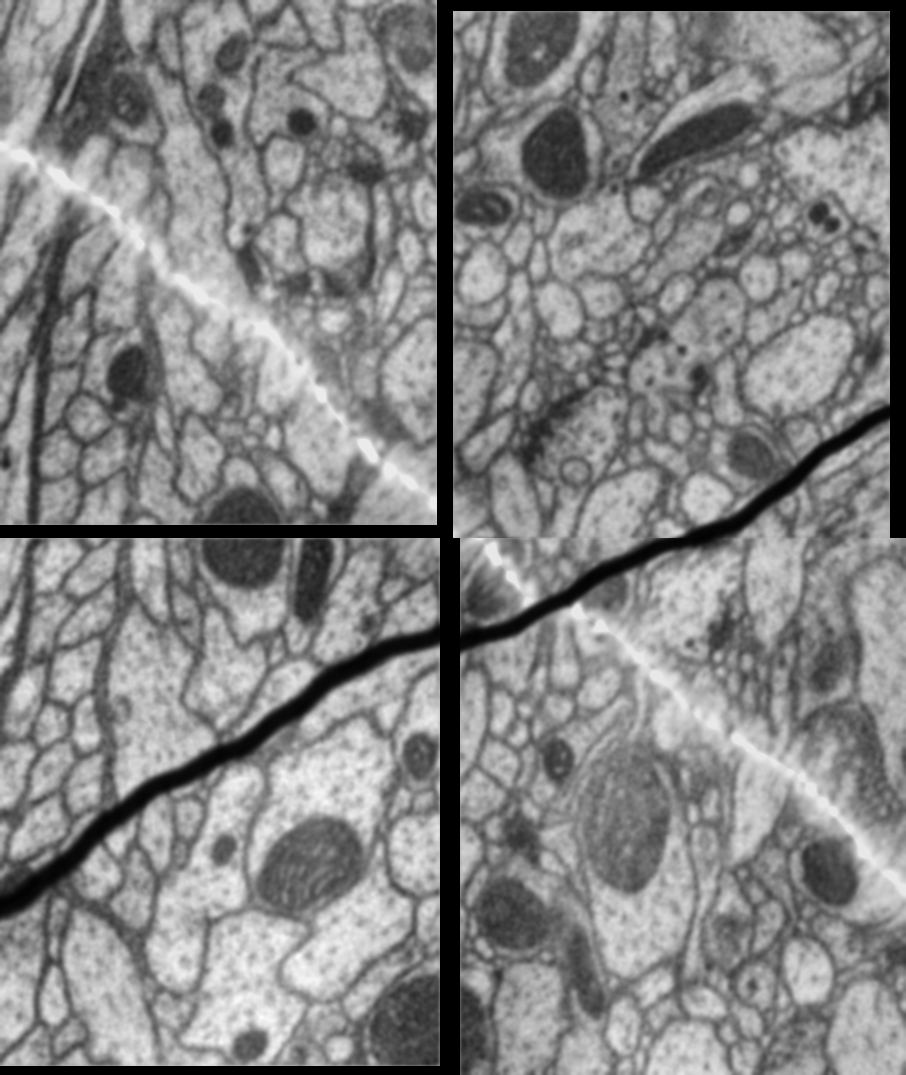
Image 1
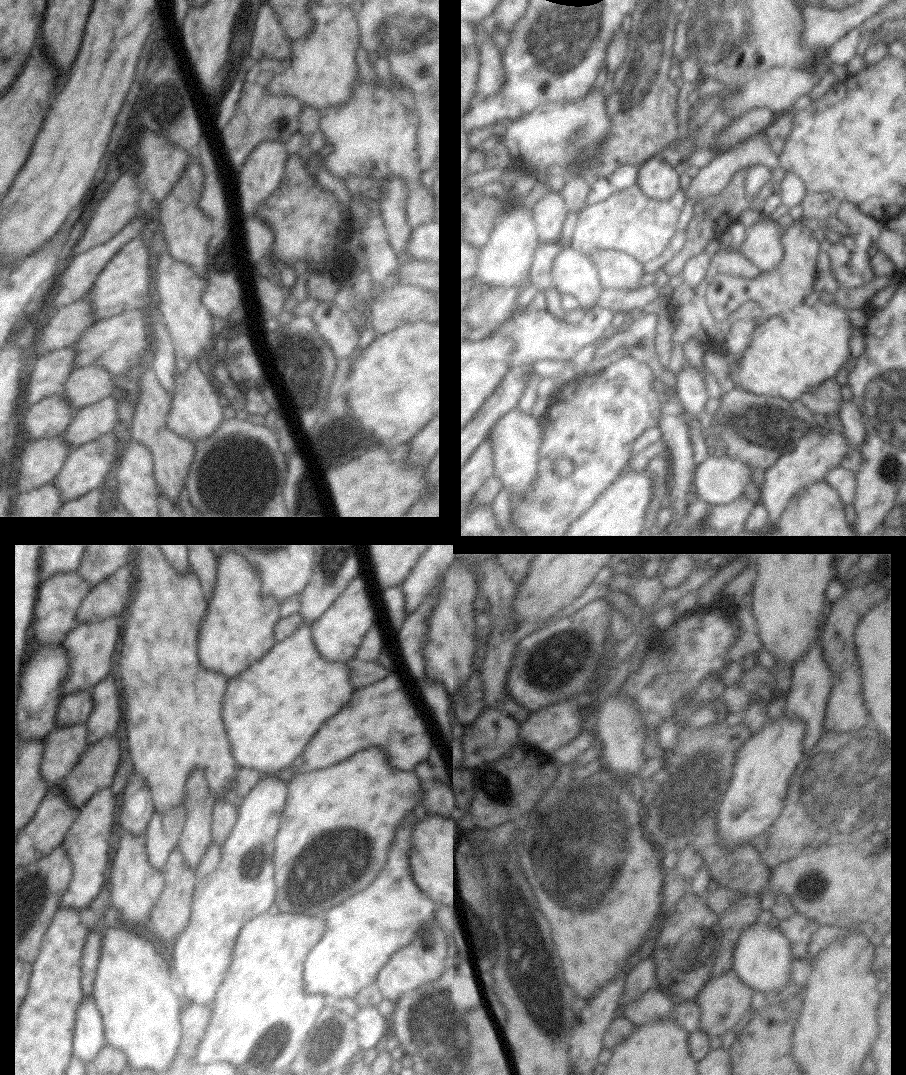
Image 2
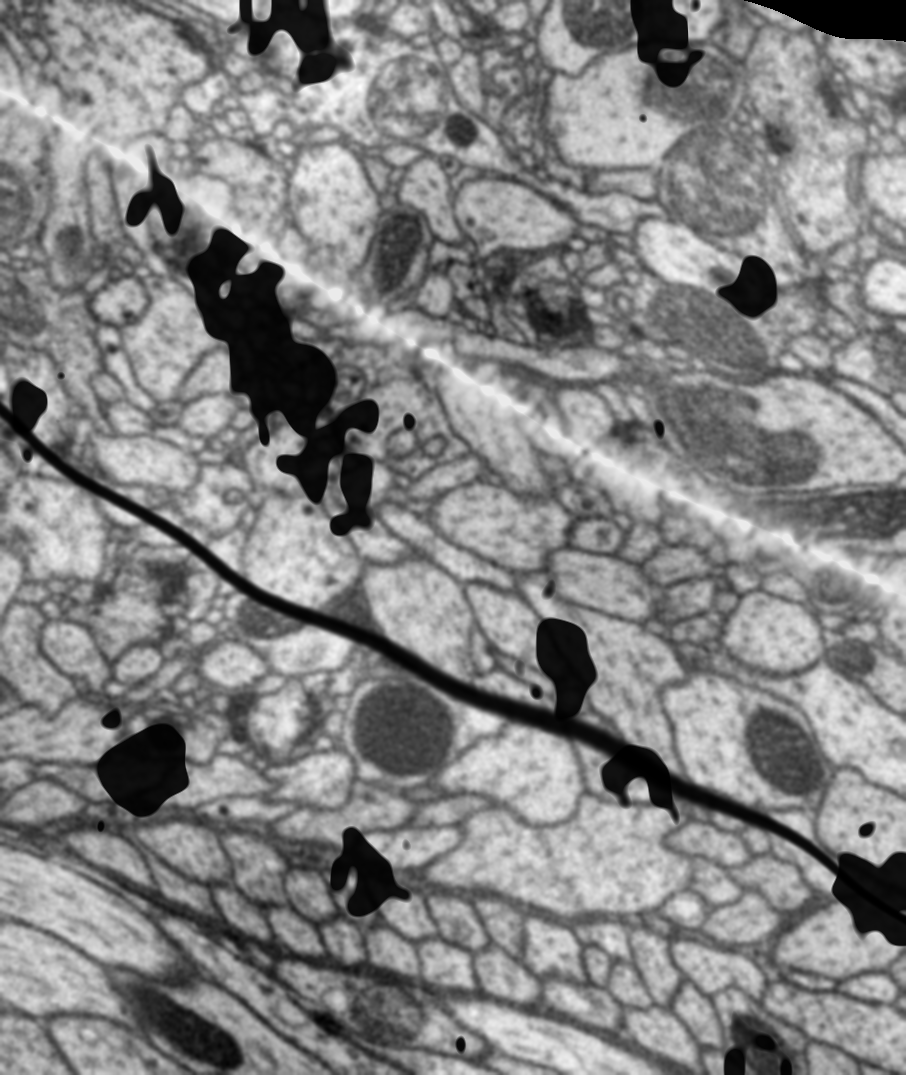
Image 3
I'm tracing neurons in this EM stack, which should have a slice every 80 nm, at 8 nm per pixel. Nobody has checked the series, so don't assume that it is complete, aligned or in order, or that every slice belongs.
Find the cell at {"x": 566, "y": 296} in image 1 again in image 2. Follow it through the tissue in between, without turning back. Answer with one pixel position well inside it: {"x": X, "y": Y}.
{"x": 574, "y": 274}

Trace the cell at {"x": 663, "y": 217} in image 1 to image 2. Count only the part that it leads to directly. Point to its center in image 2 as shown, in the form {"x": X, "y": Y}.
{"x": 711, "y": 181}

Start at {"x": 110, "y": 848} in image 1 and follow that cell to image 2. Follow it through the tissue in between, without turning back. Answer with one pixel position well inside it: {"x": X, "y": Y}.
{"x": 163, "y": 832}

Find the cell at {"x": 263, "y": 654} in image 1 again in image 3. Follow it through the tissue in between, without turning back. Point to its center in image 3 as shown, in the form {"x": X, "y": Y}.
{"x": 537, "y": 772}

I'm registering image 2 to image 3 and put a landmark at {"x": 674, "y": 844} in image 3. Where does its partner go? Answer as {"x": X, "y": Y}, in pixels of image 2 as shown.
{"x": 188, "y": 770}

